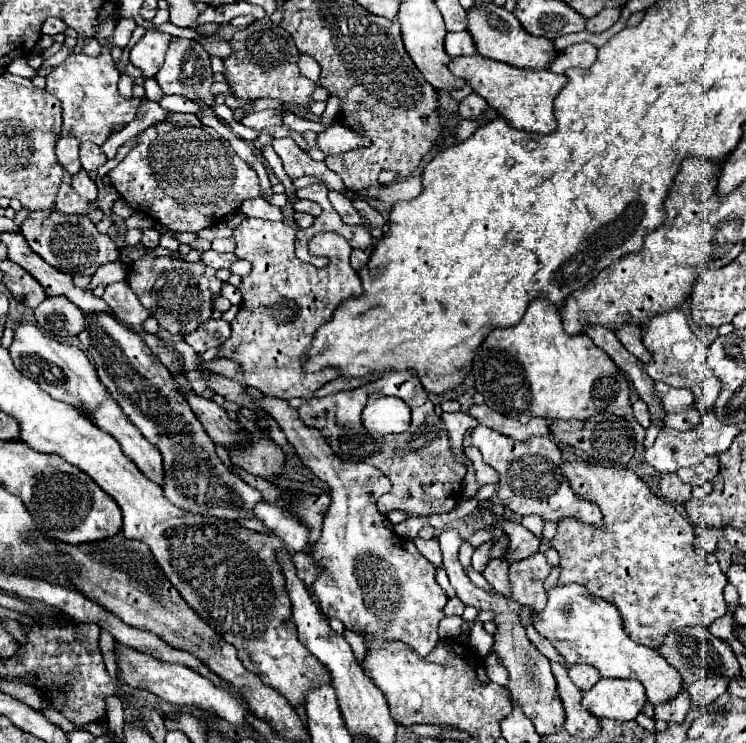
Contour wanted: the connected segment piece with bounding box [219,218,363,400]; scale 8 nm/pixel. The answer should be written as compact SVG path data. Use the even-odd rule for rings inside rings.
M245 218L233 230L233 238L237 242L235 254L237 258L251 262L251 272L241 278L239 290L241 290L243 302L235 320L231 322L233 334L219 350L219 358L237 362L237 366L245 374L245 382L249 388L257 388L265 396L277 396L283 400L297 398L297 396L311 398L317 388L325 386L327 382L339 376L339 372L333 368L325 368L315 374L305 374L301 366L301 356L311 346L311 338L315 336L315 330L331 320L329 310L335 312L335 308L345 298L359 296L363 292L361 278L357 274L341 274L341 270L333 270L333 274L329 274L329 266L319 270L301 262L295 256L295 246L293 246L295 234L297 230L287 226L285 222L269 222L269 220L253 220L253 218Z

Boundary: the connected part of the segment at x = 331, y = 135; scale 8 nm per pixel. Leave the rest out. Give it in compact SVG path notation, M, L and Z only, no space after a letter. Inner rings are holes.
M333 124L317 136L317 148L327 156L343 154L343 152L353 150L357 146L369 146L369 140L355 136L351 130L347 130L341 124Z

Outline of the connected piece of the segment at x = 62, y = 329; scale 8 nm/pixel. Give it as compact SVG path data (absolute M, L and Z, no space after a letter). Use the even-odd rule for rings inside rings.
M45 298L35 308L35 320L39 326L55 338L73 338L85 328L85 314L73 306L67 298Z

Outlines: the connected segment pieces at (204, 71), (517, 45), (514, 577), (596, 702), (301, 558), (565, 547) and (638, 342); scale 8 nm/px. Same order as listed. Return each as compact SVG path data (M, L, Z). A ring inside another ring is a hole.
M177 38L177 42L173 42L173 46L169 46L167 58L165 58L165 62L157 74L157 82L161 84L165 94L185 96L197 104L207 104L207 106L213 106L213 102L215 102L215 96L211 92L213 70L211 70L209 54L205 54L203 46L193 42L193 40Z
M493 2L475 4L475 8L469 10L469 28L467 30L473 36L481 56L497 60L497 62L511 64L515 68L547 70L549 64L559 56L559 50L553 48L553 40L527 34L511 12L507 12L501 6L495 6Z
M533 554L525 560L513 562L509 566L509 582L511 582L511 596L523 604L541 612L547 604L547 594L543 590L543 582L549 574L549 564L543 554Z
M601 678L593 690L585 692L581 704L597 718L627 722L637 718L645 700L647 696L641 682Z
M297 552L295 556L293 556L293 564L295 564L295 570L297 570L297 576L303 580L303 584L307 586L307 590L309 590L309 594L311 594L311 598L313 598L313 602L317 604L319 600L317 600L317 596L313 594L313 582L317 580L317 576L319 576L319 566L317 566L317 562L309 556L309 554L305 554L305 552Z
M565 462L563 470L575 494L581 494L583 498L589 498L599 504L605 518L605 530L581 526L577 520L571 518L559 522L557 536L551 540L551 546L559 552L561 558L561 574L557 584L577 582L585 586L589 594L615 604L623 616L625 632L629 634L629 638L649 648L659 648L665 636L679 628L709 628L717 618L727 612L727 604L723 600L723 588L727 584L727 578L721 572L715 554L695 554L695 532L671 502L657 498L649 490L649 486L627 468L607 468L601 464L587 462Z
M623 326L623 328L617 330L615 334L617 334L619 342L621 342L631 354L635 354L643 364L653 362L651 352L643 346L643 330L641 330L639 326Z

